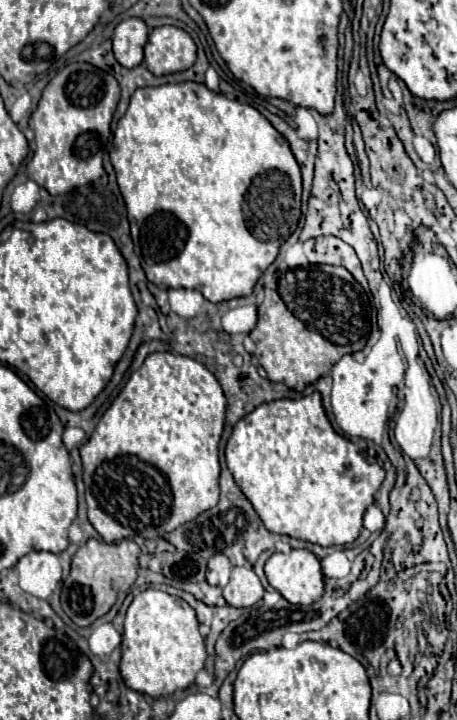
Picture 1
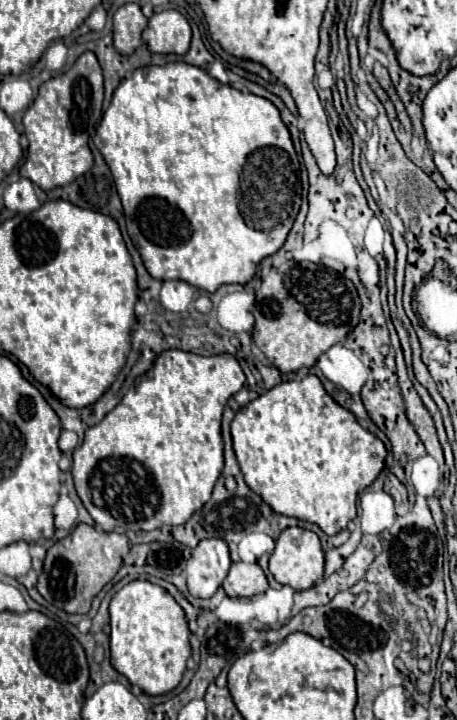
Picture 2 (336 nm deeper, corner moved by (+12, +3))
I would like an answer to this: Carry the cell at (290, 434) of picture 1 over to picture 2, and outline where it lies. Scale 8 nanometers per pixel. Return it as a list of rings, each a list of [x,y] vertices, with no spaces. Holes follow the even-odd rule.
[[[312,374],[298,382],[282,382],[242,406],[230,424],[230,432],[238,466],[250,490],[256,492],[276,514],[318,524],[328,536],[338,534],[356,518],[358,490],[370,486],[384,468],[386,446],[382,440],[364,430],[348,410],[338,406],[326,394],[322,382]]]

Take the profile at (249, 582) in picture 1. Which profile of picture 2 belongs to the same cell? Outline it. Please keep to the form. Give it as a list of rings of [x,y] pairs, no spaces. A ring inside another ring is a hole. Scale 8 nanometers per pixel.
[[[232,562],[230,572],[228,572],[222,588],[230,598],[238,598],[238,596],[248,598],[248,596],[266,592],[268,580],[264,578],[264,572],[258,564]]]

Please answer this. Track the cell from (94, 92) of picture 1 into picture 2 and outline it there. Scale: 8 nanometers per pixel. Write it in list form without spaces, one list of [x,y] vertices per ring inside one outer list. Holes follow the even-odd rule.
[[[84,52],[68,72],[50,78],[40,86],[38,98],[32,102],[32,106],[24,112],[24,130],[30,140],[28,146],[28,158],[20,166],[20,176],[32,180],[42,190],[52,190],[58,186],[70,184],[76,176],[82,176],[88,172],[94,164],[92,152],[90,152],[90,138],[96,132],[96,124],[102,118],[102,100],[104,100],[104,80],[102,80],[102,68],[94,56],[94,52]]]

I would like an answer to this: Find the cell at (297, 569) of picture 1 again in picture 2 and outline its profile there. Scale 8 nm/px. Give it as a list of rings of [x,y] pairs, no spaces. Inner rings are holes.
[[[286,528],[276,540],[276,548],[270,556],[270,572],[276,578],[276,582],[290,586],[298,592],[312,588],[316,580],[324,574],[324,552],[320,546],[320,538],[310,530]]]

